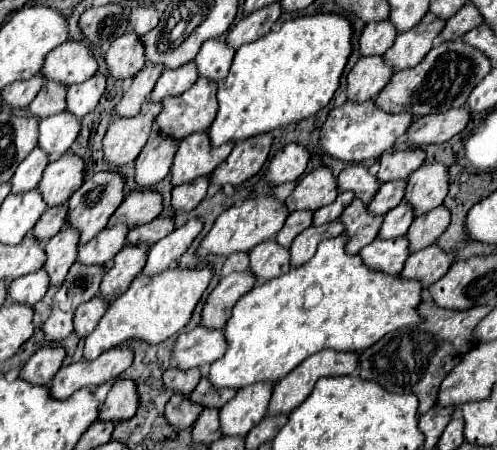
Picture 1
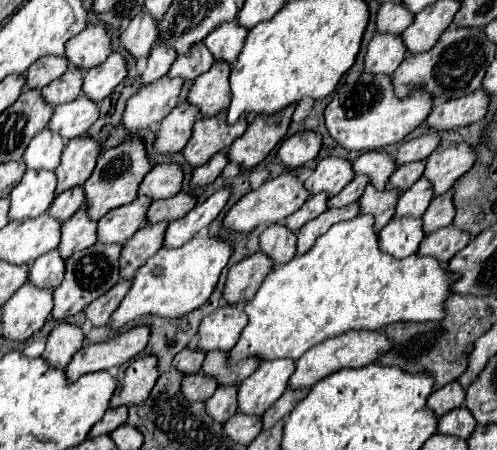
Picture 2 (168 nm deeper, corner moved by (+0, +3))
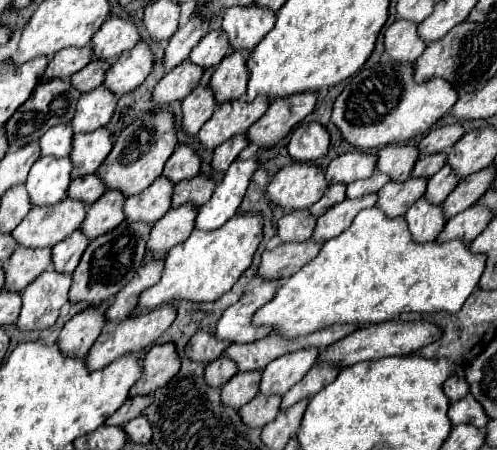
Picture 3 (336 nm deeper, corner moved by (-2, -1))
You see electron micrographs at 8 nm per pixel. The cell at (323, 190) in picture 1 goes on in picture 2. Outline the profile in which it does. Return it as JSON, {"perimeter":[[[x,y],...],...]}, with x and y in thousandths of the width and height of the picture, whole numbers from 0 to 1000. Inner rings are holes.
{"perimeter":[[[648,351],[632,387],[616,400],[616,418],[624,431],[660,427],[664,436],[676,436],[708,396],[712,396],[712,378],[704,356]]]}

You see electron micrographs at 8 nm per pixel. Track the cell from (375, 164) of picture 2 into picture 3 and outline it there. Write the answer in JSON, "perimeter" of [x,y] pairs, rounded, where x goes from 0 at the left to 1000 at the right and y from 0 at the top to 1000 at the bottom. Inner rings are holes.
{"perimeter":[[[777,324],[761,333],[757,378],[785,391],[789,404],[813,404],[825,396],[841,333],[833,324]]]}

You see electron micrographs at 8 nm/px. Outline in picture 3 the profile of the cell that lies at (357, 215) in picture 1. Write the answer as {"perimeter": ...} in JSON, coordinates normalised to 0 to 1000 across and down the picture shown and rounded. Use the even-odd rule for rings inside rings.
{"perimeter":[[[821,396],[817,404],[781,404],[761,422],[757,458],[785,484],[813,480],[825,453],[849,440],[857,422],[853,396]]]}

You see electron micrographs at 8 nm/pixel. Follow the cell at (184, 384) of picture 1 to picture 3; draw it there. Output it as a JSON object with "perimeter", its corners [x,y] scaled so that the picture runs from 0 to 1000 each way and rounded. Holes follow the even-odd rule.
{"perimeter":[[[398,733],[386,747],[386,756],[374,764],[374,791],[382,791],[382,800],[423,809],[423,800],[447,791],[451,773],[459,773],[459,760],[435,756],[423,733]]]}

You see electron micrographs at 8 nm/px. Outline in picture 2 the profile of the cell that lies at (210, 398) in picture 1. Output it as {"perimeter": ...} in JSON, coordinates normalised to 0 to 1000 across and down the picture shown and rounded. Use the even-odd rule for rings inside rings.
{"perimeter":[[[427,778],[406,809],[406,827],[431,836],[439,844],[439,853],[483,853],[523,813],[523,800],[515,791],[491,796],[491,804],[475,804],[467,813],[459,809],[455,791],[459,791],[459,782]]]}

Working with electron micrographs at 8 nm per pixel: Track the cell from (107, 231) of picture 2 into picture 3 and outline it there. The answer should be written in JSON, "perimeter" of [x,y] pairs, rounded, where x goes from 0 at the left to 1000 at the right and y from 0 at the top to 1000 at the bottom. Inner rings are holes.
{"perimeter":[[[322,391],[314,404],[306,404],[302,418],[294,418],[294,427],[286,427],[282,436],[262,436],[249,449],[249,493],[254,498],[318,493],[342,462],[346,418],[350,418],[346,404]]]}

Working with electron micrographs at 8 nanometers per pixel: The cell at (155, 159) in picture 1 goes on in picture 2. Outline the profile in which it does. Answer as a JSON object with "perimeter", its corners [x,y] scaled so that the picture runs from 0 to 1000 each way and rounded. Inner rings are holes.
{"perimeter":[[[382,227],[358,231],[322,276],[310,329],[330,342],[362,338],[374,316],[386,302],[386,280],[402,253],[398,236],[386,236]]]}

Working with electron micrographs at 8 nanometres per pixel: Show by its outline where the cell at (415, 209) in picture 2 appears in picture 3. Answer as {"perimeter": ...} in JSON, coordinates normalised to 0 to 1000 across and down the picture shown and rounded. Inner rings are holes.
{"perimeter":[[[893,369],[885,382],[877,382],[861,400],[861,418],[853,427],[853,440],[865,444],[869,453],[889,453],[918,409],[922,409],[922,396],[913,391],[913,382],[901,369]]]}

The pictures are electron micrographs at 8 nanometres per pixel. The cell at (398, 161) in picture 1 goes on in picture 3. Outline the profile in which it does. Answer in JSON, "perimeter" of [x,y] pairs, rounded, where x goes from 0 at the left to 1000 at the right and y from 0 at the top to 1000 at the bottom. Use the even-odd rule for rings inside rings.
{"perimeter":[[[897,276],[897,280],[881,280],[873,289],[865,289],[841,320],[841,338],[849,347],[857,342],[881,342],[901,333],[909,320],[918,320],[926,311],[926,302],[934,298],[930,276]]]}

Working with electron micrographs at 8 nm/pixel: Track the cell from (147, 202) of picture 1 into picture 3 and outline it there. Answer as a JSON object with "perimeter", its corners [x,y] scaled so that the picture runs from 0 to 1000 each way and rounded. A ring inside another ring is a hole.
{"perimeter":[[[358,324],[326,378],[326,391],[338,396],[346,409],[358,409],[362,400],[382,400],[398,387],[402,387],[402,351],[378,324]]]}

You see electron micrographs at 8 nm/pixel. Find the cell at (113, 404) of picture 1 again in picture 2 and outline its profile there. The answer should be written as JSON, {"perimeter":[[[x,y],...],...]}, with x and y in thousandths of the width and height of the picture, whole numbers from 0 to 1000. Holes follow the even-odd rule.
{"perimeter":[[[286,791],[270,800],[258,813],[249,840],[241,844],[237,867],[225,880],[225,902],[258,902],[290,893],[322,836],[314,809],[318,809],[314,791]]]}

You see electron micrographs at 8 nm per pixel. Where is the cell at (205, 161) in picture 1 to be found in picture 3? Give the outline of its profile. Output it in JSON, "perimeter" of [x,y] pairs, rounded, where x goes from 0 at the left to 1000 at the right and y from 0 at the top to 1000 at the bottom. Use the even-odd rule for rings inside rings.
{"perimeter":[[[519,213],[519,222],[495,231],[487,222],[455,227],[439,236],[427,253],[427,262],[402,284],[398,311],[410,333],[431,333],[455,311],[495,298],[499,284],[535,249],[539,240],[535,213]]]}

